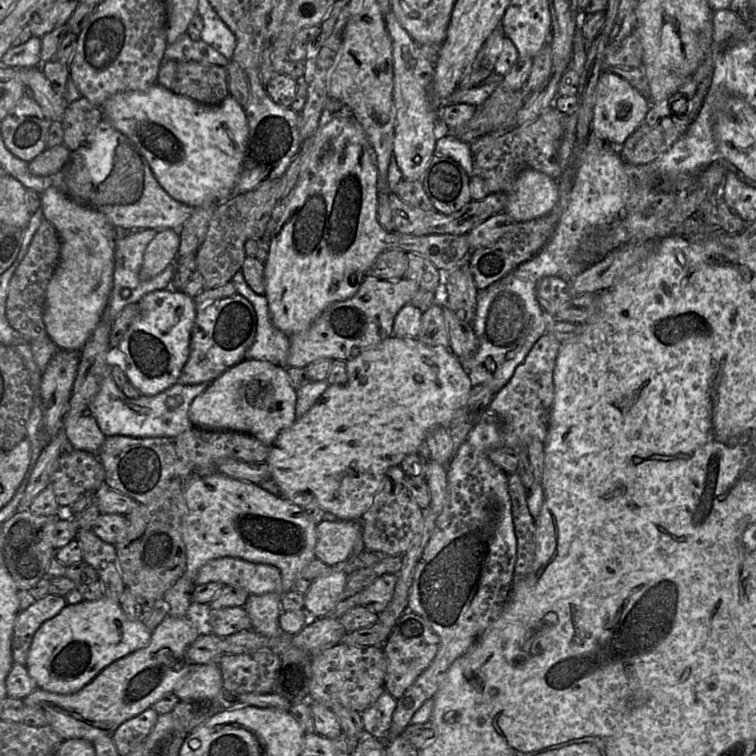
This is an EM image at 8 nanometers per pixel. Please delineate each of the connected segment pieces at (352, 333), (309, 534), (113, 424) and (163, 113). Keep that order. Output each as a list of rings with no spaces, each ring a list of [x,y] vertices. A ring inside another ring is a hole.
[[[366,276],[353,297],[331,303],[308,329],[289,337],[287,366],[305,368],[320,358],[348,361],[359,351],[375,347],[393,335],[397,313],[404,305],[411,303],[418,291],[418,284],[406,277],[379,280]]]
[[[221,472],[192,477],[183,493],[185,512],[181,535],[186,548],[185,575],[195,582],[198,570],[208,561],[235,557],[269,564],[280,570],[281,592],[250,595],[246,609],[252,630],[267,637],[281,635],[281,599],[293,588],[302,569],[315,557],[317,524],[300,506],[275,496],[258,484],[234,479]]]
[[[107,367],[100,389],[89,405],[89,414],[96,420],[105,437],[122,435],[133,438],[174,437],[193,427],[188,417],[192,401],[201,395],[212,381],[198,385],[184,385],[176,382],[166,390],[153,395],[139,395],[131,399],[118,388]]]
[[[155,83],[144,91],[118,92],[101,107],[111,125],[132,140],[145,156],[161,187],[175,200],[194,208],[218,206],[236,192],[249,128],[245,109],[232,96],[214,105],[206,105]]]

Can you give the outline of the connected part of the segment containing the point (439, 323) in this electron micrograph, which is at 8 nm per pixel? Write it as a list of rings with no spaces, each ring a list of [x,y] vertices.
[[[435,304],[422,314],[418,339],[429,347],[450,349],[450,338],[441,304]]]

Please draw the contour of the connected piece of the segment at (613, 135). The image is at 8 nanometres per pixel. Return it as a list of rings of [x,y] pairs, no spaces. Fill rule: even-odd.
[[[602,72],[595,88],[591,131],[604,141],[620,146],[644,119],[650,104],[627,80],[612,72]]]

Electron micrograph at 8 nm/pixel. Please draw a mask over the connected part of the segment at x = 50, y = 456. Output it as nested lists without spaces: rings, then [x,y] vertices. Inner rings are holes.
[[[63,431],[53,437],[43,448],[29,478],[24,496],[18,511],[27,511],[33,499],[45,488],[49,487],[50,478],[56,468],[61,455],[61,443],[64,439]]]

